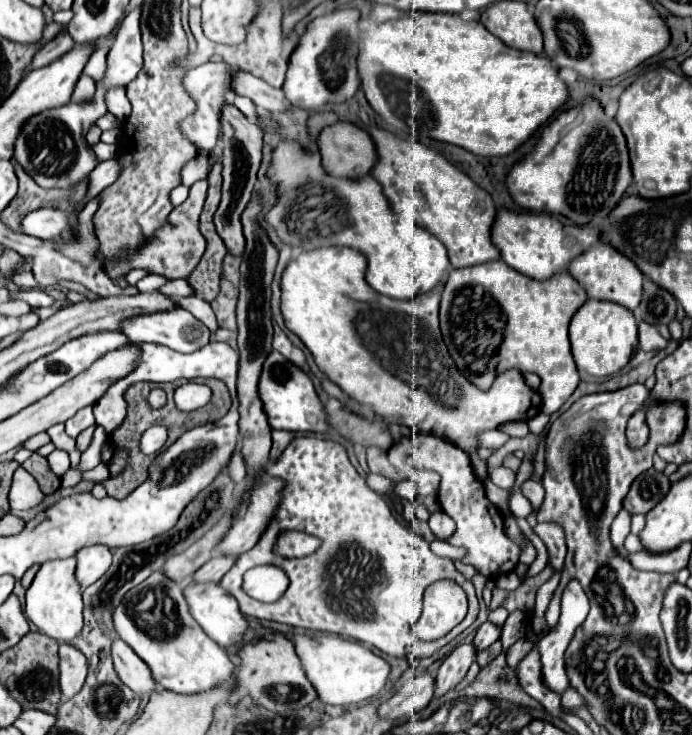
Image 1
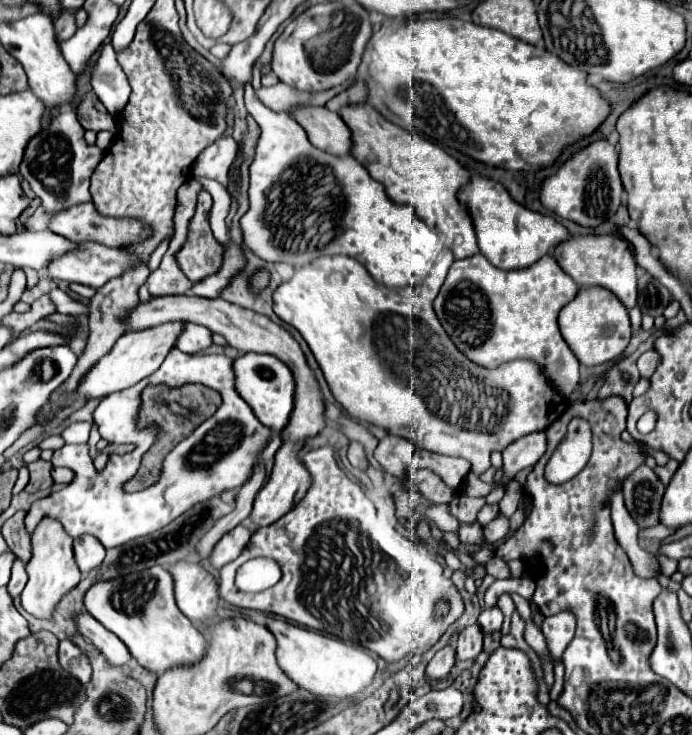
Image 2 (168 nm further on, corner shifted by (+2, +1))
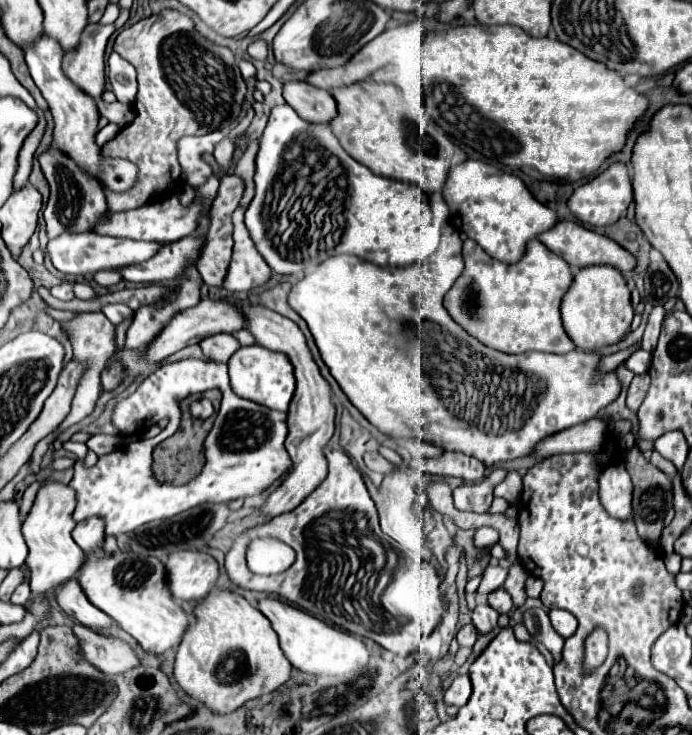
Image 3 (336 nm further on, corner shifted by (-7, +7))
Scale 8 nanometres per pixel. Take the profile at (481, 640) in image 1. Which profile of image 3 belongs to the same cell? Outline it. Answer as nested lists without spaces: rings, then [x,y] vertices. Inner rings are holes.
[[[498,589],[488,595],[490,607],[494,607],[498,613],[510,613],[512,611],[512,599],[504,589]]]

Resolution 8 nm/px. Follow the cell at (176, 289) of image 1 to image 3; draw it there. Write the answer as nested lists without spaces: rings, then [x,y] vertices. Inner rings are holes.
[[[238,207],[232,213],[232,223],[234,223],[234,253],[232,253],[232,263],[228,269],[228,275],[222,283],[222,289],[228,289],[232,293],[240,291],[250,291],[266,283],[272,275],[268,263],[258,255],[248,229],[244,225],[244,207]]]

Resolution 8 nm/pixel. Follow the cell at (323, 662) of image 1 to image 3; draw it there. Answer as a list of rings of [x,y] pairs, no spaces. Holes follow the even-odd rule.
[[[268,597],[258,603],[258,609],[270,619],[274,631],[278,633],[280,647],[282,647],[286,659],[300,671],[306,671],[314,677],[338,677],[338,675],[350,673],[354,669],[360,669],[370,661],[370,653],[360,637],[354,637],[346,631],[330,627],[324,621],[320,621],[296,607],[290,607],[278,599]]]

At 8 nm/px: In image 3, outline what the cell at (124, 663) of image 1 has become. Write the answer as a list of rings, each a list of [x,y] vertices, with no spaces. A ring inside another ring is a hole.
[[[70,579],[66,585],[60,587],[60,591],[56,595],[56,601],[68,617],[76,619],[78,623],[82,623],[88,629],[104,631],[104,629],[110,629],[112,623],[114,623],[106,613],[102,613],[98,607],[94,607],[88,601],[82,587],[74,579]]]

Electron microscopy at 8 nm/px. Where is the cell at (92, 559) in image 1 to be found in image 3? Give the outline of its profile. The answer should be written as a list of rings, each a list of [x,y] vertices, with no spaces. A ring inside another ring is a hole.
[[[90,517],[86,521],[80,521],[72,531],[74,541],[84,553],[94,553],[104,543],[104,521],[98,517]]]

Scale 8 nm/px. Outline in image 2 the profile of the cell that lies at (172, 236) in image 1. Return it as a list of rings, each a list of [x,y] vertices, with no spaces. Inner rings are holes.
[[[201,191],[197,213],[191,221],[189,237],[181,253],[177,253],[177,263],[181,265],[181,271],[193,283],[217,273],[223,263],[223,247],[217,243],[209,227],[211,205],[213,205],[211,195],[207,191]]]

